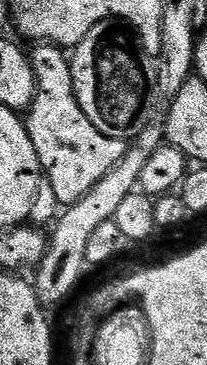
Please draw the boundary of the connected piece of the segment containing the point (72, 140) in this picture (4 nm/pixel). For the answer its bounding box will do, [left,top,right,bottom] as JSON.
[25,43,128,205]

